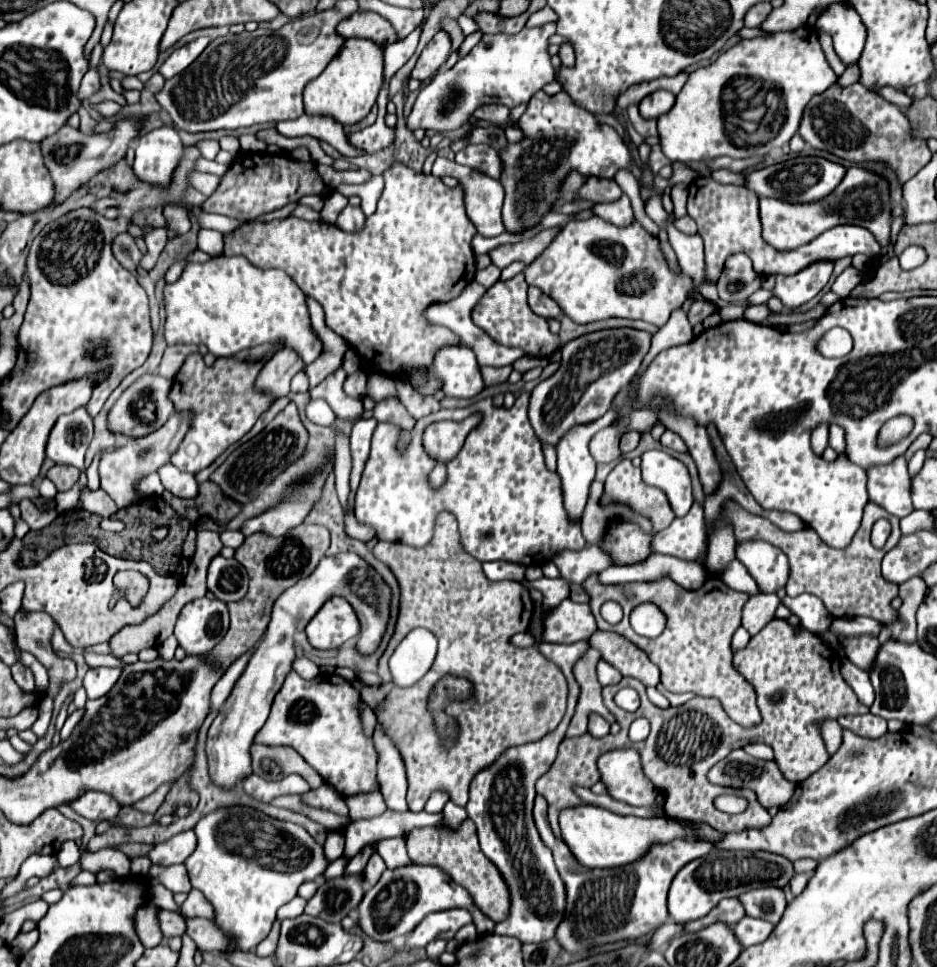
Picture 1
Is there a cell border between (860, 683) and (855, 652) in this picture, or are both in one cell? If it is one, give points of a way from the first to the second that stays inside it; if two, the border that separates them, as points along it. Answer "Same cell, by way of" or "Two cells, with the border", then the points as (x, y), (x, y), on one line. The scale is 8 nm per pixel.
Two cells, with the border (844, 659), (849, 660), (851, 663), (854, 663), (857, 667), (863, 669), (863, 671), (868, 672)

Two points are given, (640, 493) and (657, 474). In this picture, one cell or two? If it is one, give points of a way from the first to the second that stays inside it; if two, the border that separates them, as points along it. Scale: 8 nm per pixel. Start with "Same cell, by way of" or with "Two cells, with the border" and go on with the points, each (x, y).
Two cells, with the border (640, 467), (643, 481), (647, 485), (663, 491), (676, 518)

